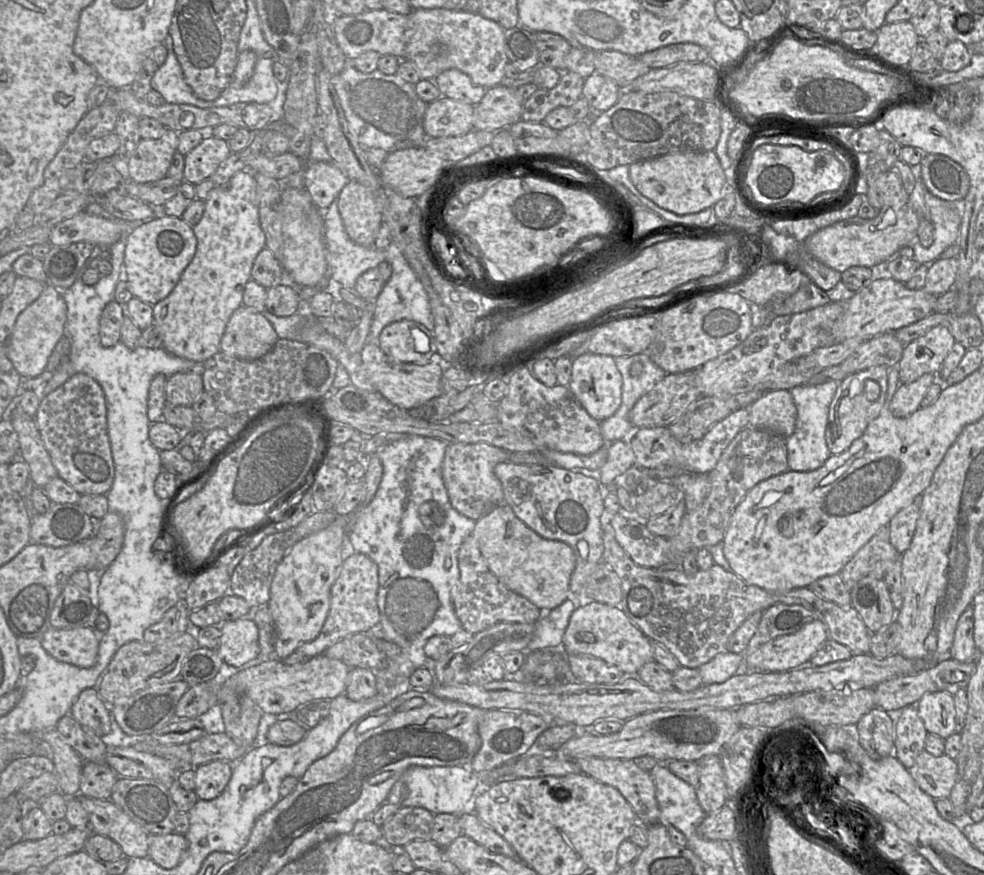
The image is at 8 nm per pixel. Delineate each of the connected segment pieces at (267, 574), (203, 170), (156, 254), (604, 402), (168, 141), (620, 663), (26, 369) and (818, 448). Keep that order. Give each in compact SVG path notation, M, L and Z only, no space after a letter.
M291 528L268 535L255 549L247 552L231 574L229 593L244 598L251 607L266 606L278 564L301 537Z
M206 133L201 143L184 155L184 181L198 185L209 179L231 153L228 141Z
M159 213L136 225L126 236L123 262L126 281L133 297L152 306L165 299L179 282L196 249L197 238L193 227L181 217Z
M587 353L574 358L568 388L587 413L598 422L611 417L621 405L622 376L615 359L608 355Z
M167 128L158 139L142 139L132 156L125 161L126 178L143 184L168 176L168 169L177 151L178 134Z
M596 601L578 606L570 616L563 635L562 651L567 654L593 656L616 666L626 676L635 676L639 669L653 660L651 640L615 606Z
M46 285L41 295L18 316L5 343L6 355L23 379L35 378L45 370L58 341L66 335L67 305L63 291Z
M828 381L822 384L805 384L789 390L797 409L794 433L786 438L788 470L808 472L821 467L830 457L825 431L828 422L829 406L836 393L839 382Z

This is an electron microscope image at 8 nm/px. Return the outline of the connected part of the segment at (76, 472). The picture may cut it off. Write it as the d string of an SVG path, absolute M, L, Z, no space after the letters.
M73 373L57 389L41 398L35 421L57 474L80 495L107 495L111 489L115 467L107 429L107 407L99 383L84 373Z

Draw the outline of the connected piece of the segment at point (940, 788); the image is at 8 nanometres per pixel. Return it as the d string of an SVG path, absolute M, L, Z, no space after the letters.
M925 750L908 770L919 788L935 800L949 797L959 775L956 760L946 754L933 756Z

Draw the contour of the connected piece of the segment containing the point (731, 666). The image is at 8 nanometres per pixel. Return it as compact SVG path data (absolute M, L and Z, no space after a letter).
M726 650L715 655L710 661L697 669L703 685L722 683L739 673L743 661L744 654L735 654Z

